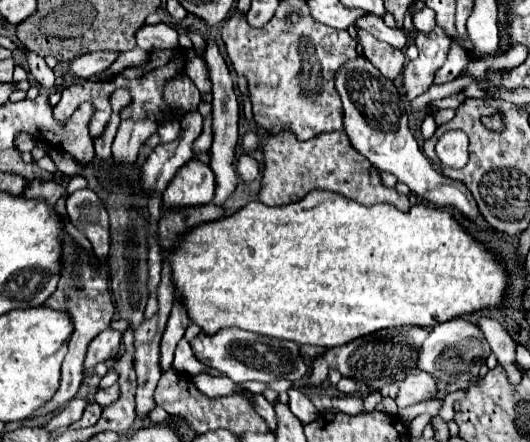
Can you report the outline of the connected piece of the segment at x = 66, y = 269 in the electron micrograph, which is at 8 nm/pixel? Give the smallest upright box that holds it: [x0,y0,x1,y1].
[29,236,115,418]

